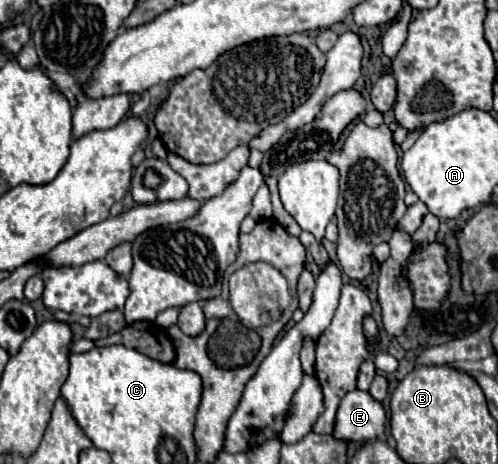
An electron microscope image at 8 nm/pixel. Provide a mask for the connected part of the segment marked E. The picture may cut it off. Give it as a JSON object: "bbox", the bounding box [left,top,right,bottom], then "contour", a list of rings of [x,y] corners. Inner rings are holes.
{"bbox":[333,389,385,441],"contour":[[[355,389],[347,393],[339,405],[333,435],[345,441],[369,441],[385,433],[385,409],[369,391]]]}

